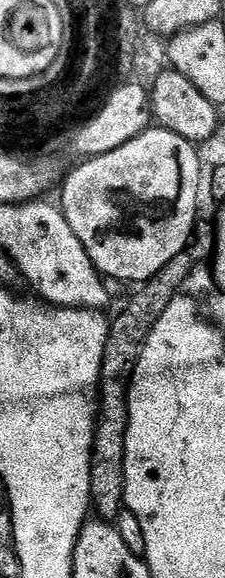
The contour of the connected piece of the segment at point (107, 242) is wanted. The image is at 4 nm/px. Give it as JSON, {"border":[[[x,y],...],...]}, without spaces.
{"border":[[[152,126],[138,138],[126,142],[126,146],[80,162],[69,174],[68,181],[66,176],[62,211],[100,275],[136,286],[150,281],[172,258],[183,252],[198,221],[195,202],[199,172],[197,145],[170,130]]]}

